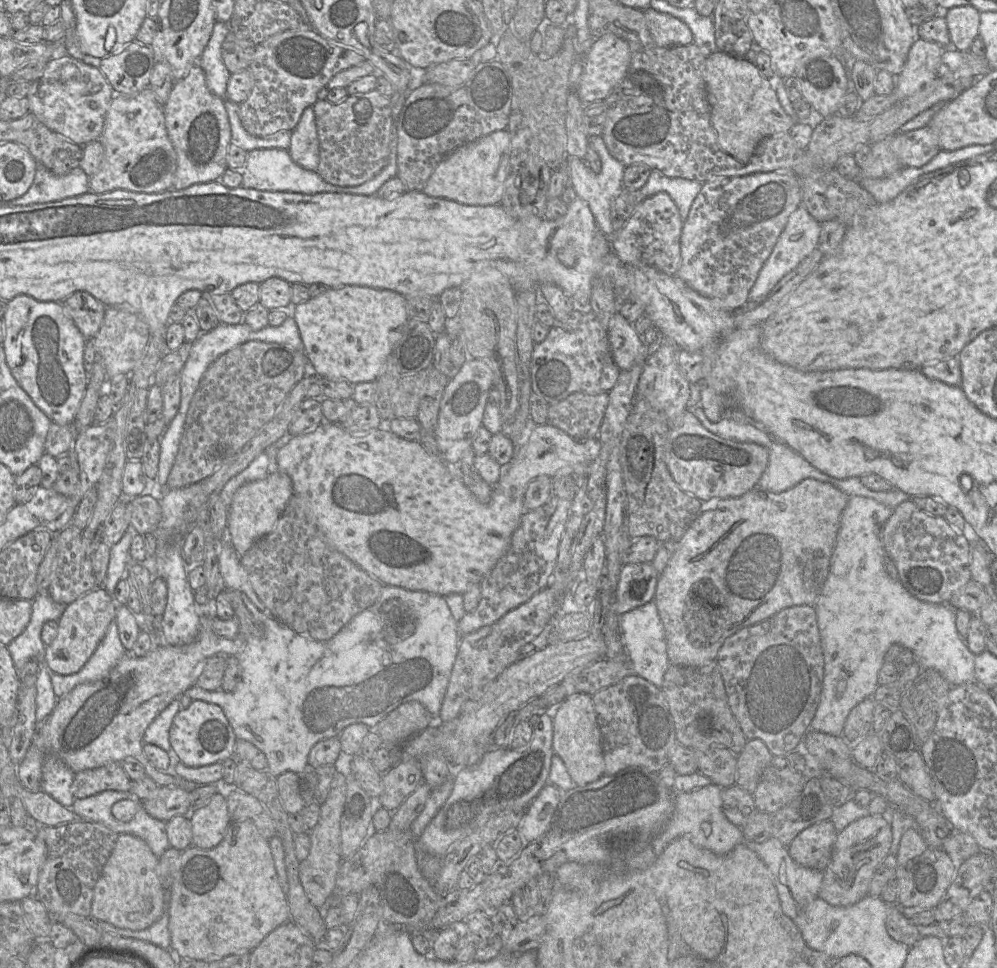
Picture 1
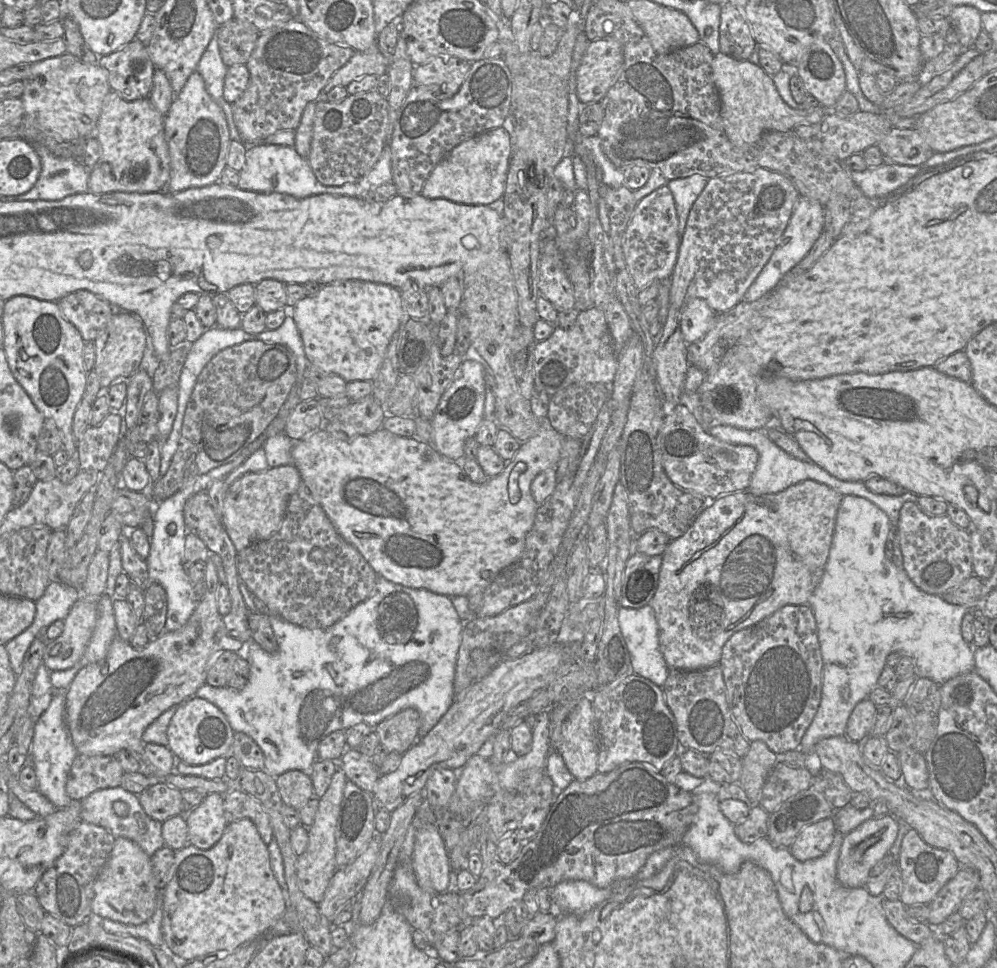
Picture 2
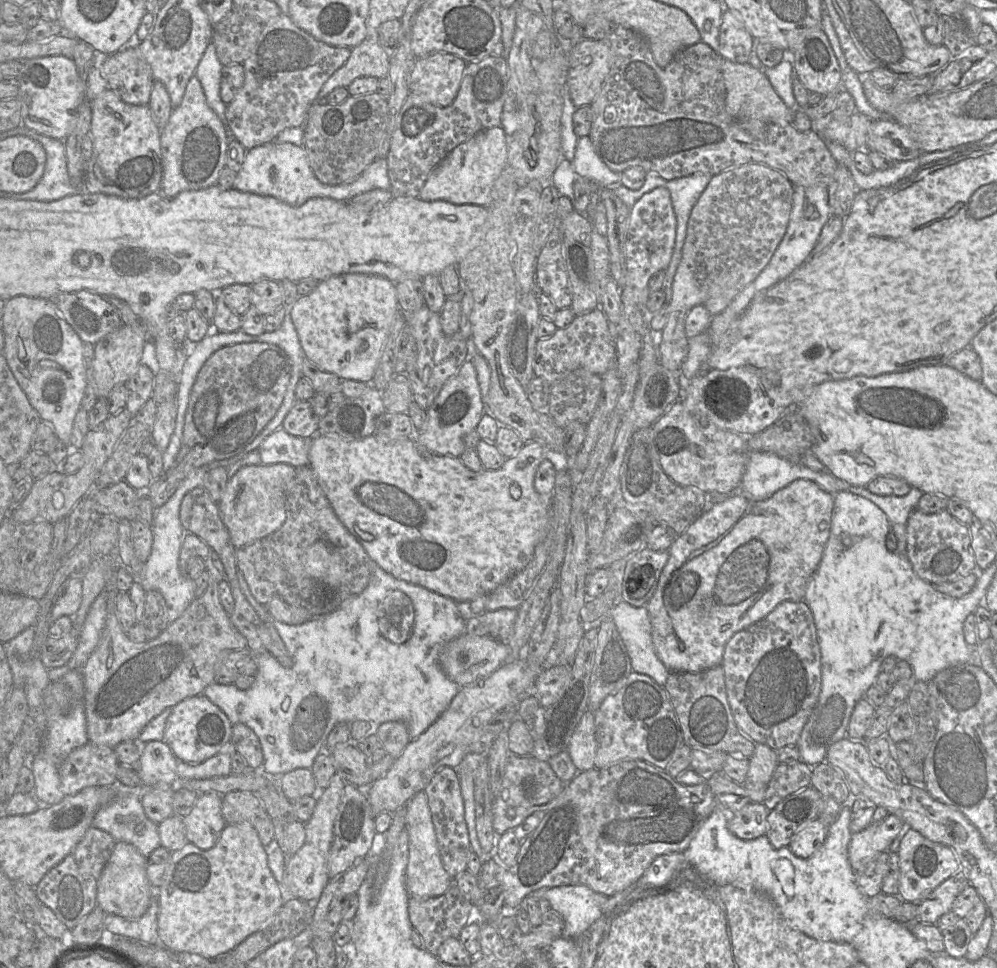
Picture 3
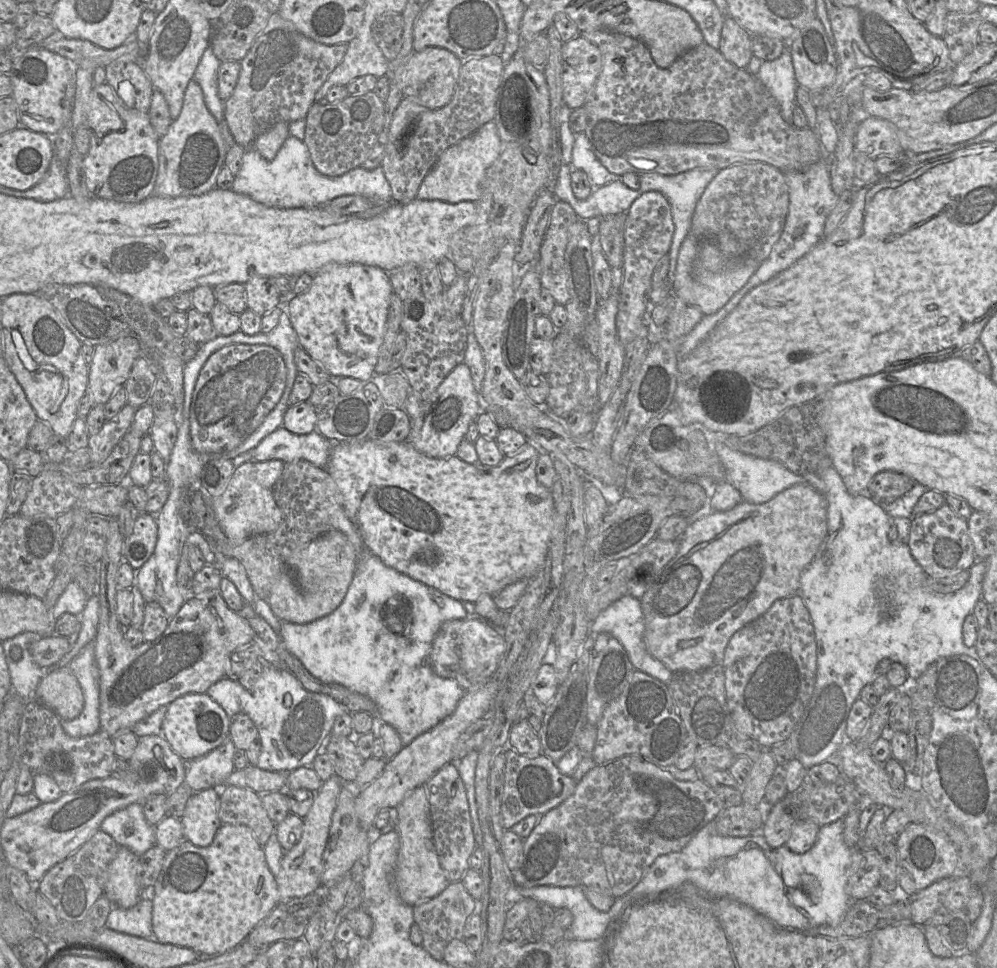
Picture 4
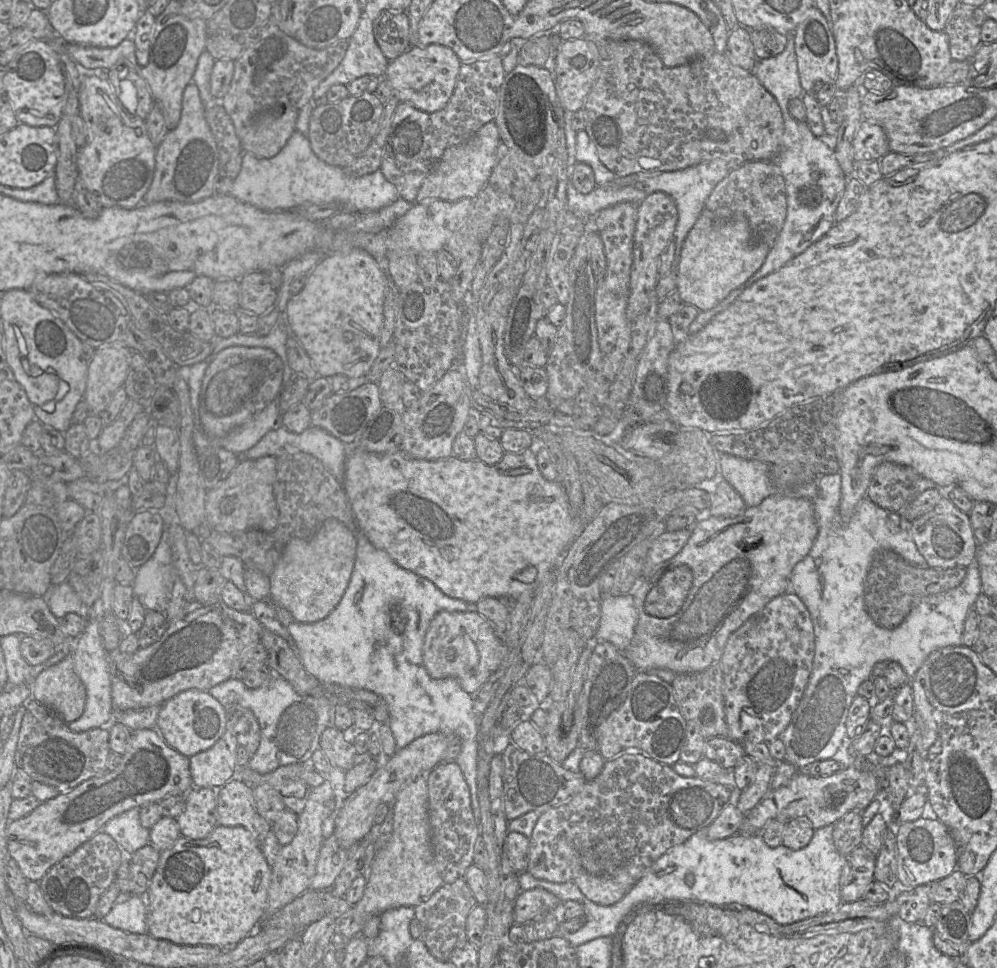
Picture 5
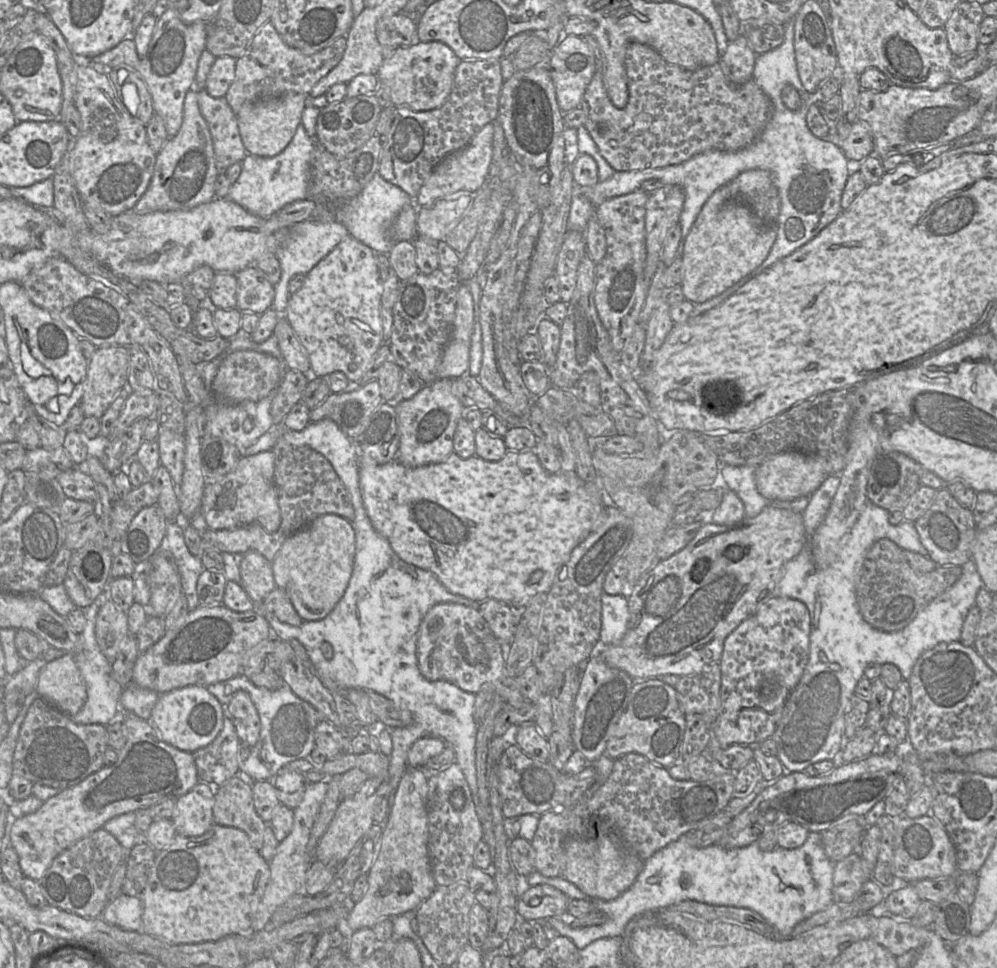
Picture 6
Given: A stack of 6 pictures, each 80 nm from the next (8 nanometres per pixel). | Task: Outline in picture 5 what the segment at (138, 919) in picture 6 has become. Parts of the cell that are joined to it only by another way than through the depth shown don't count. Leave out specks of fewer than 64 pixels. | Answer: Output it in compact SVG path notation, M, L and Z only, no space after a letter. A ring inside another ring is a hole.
M125 895L102 920L109 926L126 932L148 934L145 895Z

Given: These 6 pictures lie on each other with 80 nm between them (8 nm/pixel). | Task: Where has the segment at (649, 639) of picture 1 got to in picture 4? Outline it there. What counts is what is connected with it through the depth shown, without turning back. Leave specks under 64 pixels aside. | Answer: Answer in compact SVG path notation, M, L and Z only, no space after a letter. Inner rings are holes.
M629 594L624 595L619 600L612 603L591 623L591 632L594 636L602 632L607 632L621 642L635 670L644 672L661 682L668 684L673 676L673 672L671 672L662 662L649 654L643 638L644 631L644 615L640 600Z

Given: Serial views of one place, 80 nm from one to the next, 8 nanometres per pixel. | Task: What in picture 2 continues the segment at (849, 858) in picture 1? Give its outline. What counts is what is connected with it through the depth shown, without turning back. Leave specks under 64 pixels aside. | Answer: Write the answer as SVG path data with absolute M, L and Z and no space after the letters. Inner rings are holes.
M887 814L880 818L872 817L844 835L837 861L838 881L849 888L865 887L871 869L889 853L896 840L898 830L898 819Z

